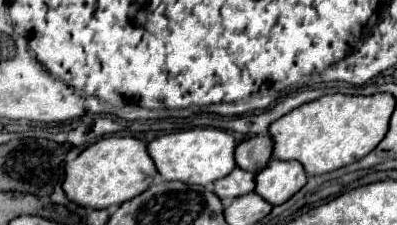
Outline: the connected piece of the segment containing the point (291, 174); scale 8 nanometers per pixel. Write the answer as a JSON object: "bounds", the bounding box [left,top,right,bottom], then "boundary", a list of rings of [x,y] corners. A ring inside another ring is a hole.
{"bounds":[254,160,306,204],"boundary":[[[270,160],[270,164],[256,174],[254,192],[270,204],[282,204],[306,184],[306,172],[296,160]]]}

